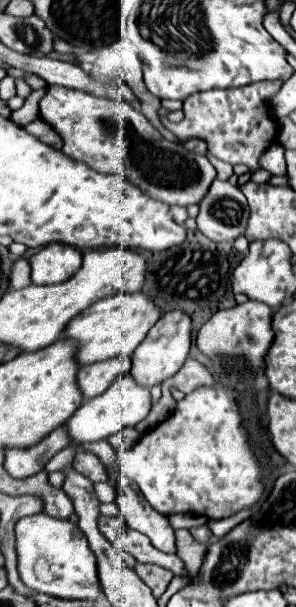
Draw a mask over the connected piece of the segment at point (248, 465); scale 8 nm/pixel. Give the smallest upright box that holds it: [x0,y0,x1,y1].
[119,372,263,518]

